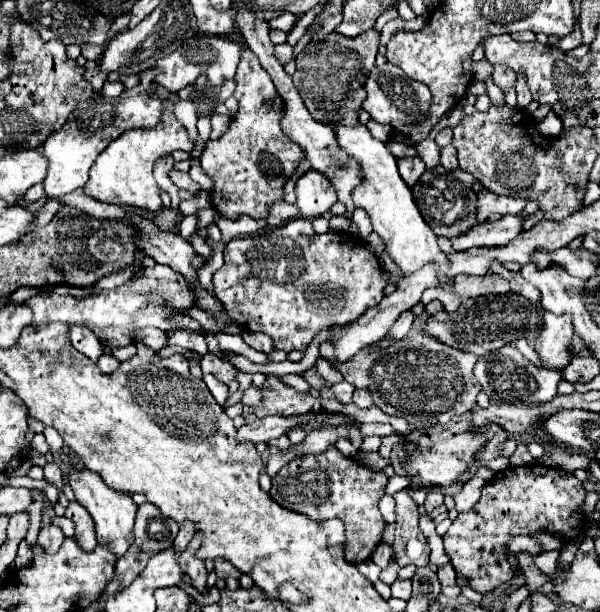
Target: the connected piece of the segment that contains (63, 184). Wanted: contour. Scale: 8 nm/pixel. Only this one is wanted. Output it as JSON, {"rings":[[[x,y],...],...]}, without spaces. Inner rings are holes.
{"rings":[[[159,69],[145,71],[145,79],[141,79],[141,85],[129,91],[123,91],[117,99],[91,97],[87,101],[81,101],[75,107],[75,113],[71,113],[67,125],[63,125],[63,129],[53,133],[43,145],[43,155],[49,159],[49,171],[43,181],[47,197],[53,197],[53,199],[63,197],[79,187],[85,187],[91,165],[113,139],[117,139],[129,129],[137,129],[137,127],[151,129],[161,121],[163,101],[151,91],[157,73],[161,71]]]}

